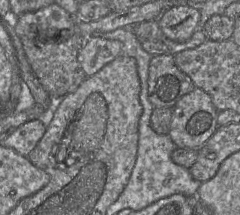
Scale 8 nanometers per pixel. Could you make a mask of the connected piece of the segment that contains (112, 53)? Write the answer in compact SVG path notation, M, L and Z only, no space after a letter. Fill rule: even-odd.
M93 35L87 37L78 52L77 59L85 75L90 77L120 55L121 50L120 41Z

